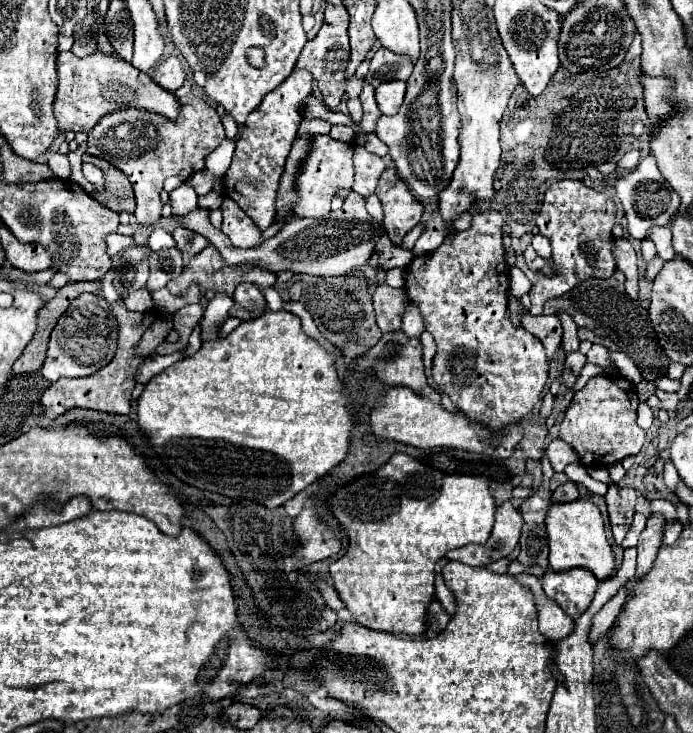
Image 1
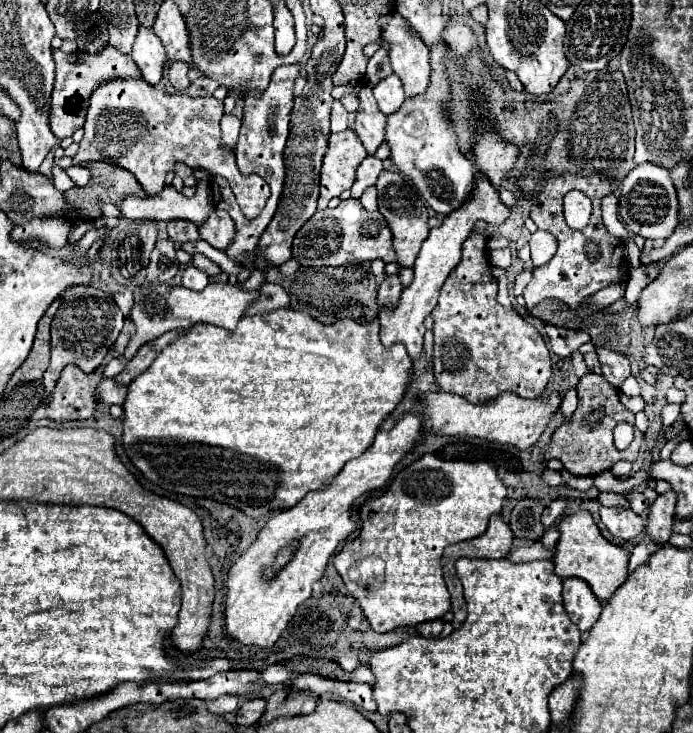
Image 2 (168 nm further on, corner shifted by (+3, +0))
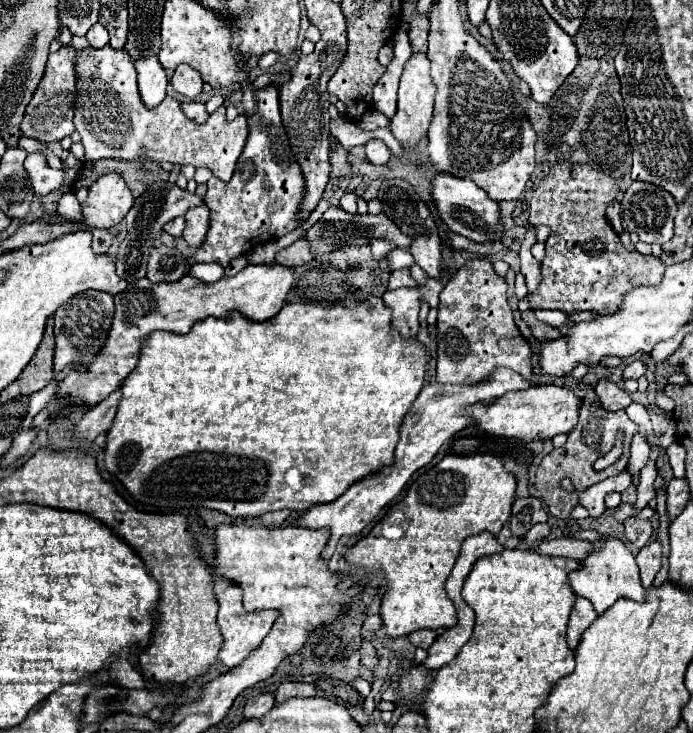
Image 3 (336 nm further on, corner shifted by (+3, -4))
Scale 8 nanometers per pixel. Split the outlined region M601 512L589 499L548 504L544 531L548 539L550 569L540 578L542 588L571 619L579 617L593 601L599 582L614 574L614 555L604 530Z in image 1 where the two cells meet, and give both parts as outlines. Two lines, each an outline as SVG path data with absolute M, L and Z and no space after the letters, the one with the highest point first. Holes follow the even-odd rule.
M575 499L571 502L548 504L544 517L544 531L548 539L548 564L550 571L563 571L568 568L587 568L600 582L614 574L614 555L604 530L601 512L589 499Z
M568 568L563 571L545 571L540 578L542 588L554 603L571 619L579 617L593 601L599 581L587 568Z

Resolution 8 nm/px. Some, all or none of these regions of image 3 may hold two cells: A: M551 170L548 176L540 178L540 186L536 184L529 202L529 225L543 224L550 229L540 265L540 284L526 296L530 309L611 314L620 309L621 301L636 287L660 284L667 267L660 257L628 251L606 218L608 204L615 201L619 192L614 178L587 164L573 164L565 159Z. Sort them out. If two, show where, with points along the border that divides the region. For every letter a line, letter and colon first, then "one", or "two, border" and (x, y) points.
A: one

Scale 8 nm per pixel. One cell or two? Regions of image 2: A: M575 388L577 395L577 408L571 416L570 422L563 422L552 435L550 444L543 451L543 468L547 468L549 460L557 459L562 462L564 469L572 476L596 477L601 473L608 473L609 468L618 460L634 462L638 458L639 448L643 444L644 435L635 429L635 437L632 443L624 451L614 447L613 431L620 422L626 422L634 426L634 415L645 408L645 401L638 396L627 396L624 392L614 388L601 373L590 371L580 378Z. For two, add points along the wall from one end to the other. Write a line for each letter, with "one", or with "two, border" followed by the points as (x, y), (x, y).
A: two, border (620, 391), (618, 395), (619, 400), (634, 413)

